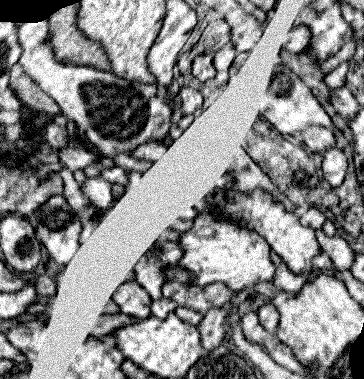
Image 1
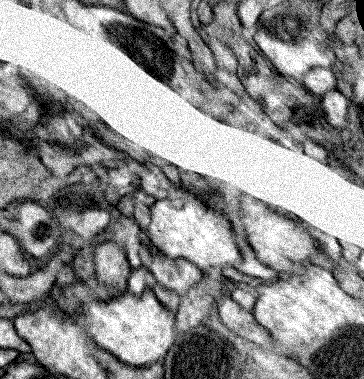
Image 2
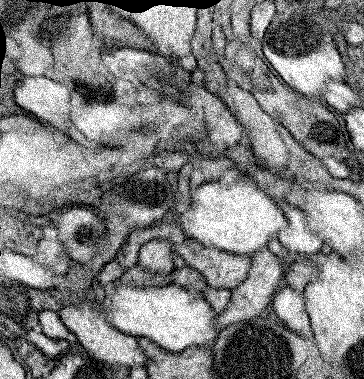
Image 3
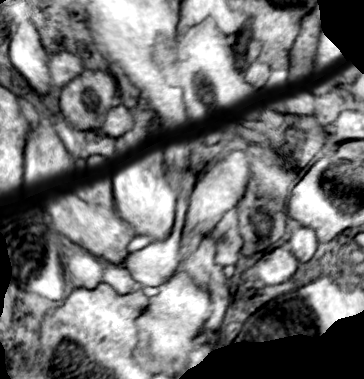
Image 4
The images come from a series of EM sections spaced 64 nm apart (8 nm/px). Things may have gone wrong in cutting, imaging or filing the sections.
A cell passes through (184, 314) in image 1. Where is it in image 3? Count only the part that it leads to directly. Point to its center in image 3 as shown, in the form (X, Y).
(217, 298)

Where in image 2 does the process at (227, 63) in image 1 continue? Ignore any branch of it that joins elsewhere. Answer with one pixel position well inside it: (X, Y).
(249, 8)

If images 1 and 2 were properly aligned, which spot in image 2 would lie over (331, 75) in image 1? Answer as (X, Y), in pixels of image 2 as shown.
(339, 24)

